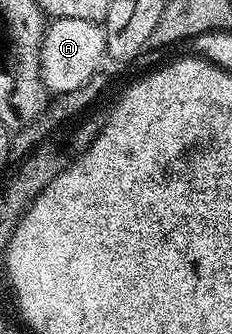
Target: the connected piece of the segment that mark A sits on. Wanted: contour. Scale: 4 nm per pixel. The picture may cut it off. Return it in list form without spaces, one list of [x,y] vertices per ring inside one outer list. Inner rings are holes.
[[[51,19],[39,47],[39,79],[56,96],[85,85],[103,67],[107,53],[105,33],[99,23],[84,19]]]

